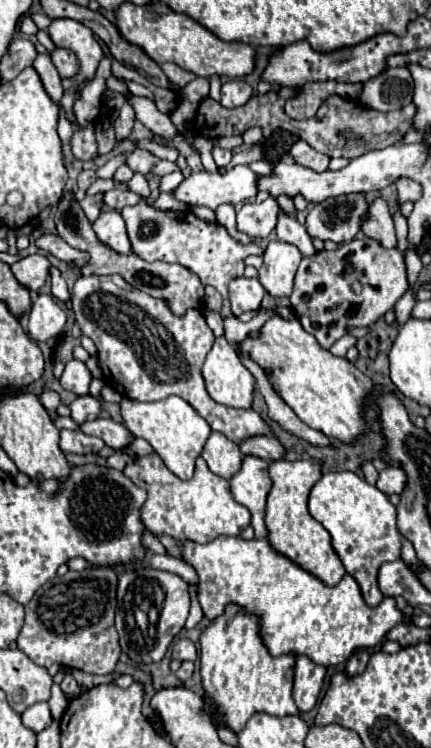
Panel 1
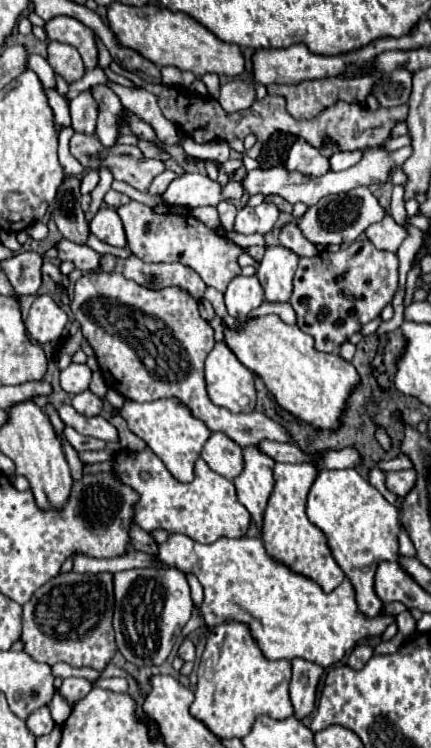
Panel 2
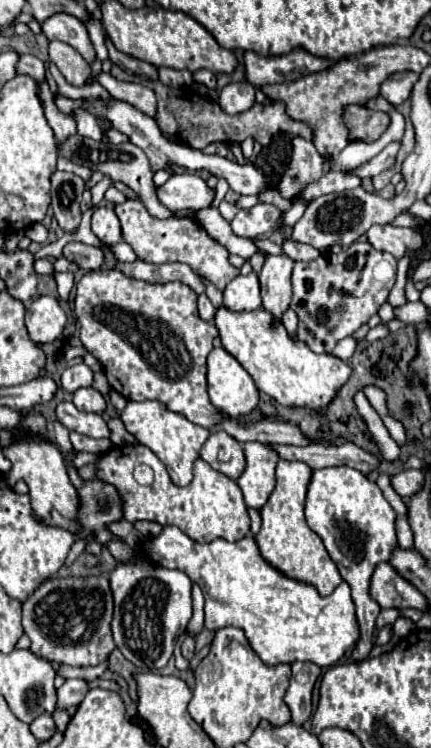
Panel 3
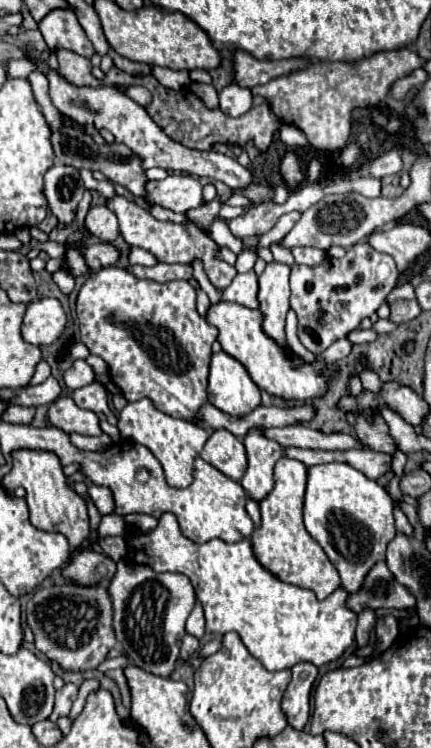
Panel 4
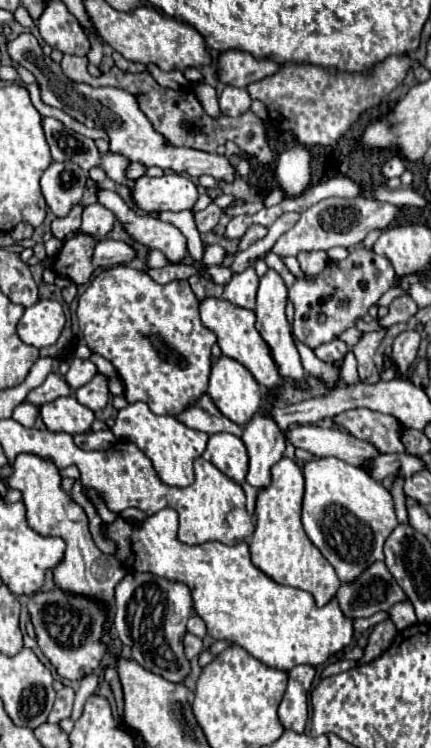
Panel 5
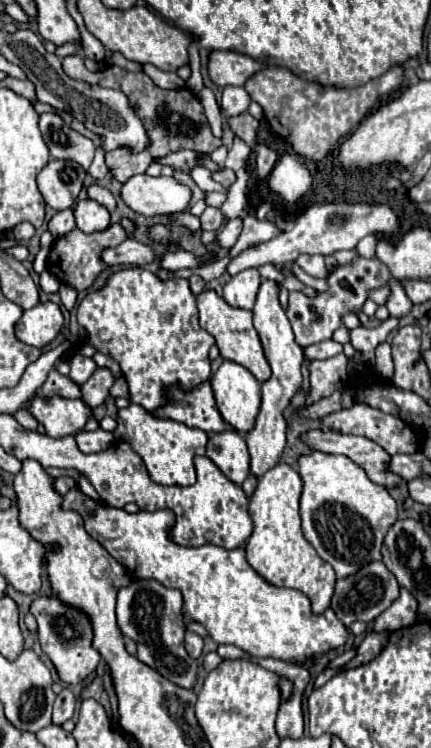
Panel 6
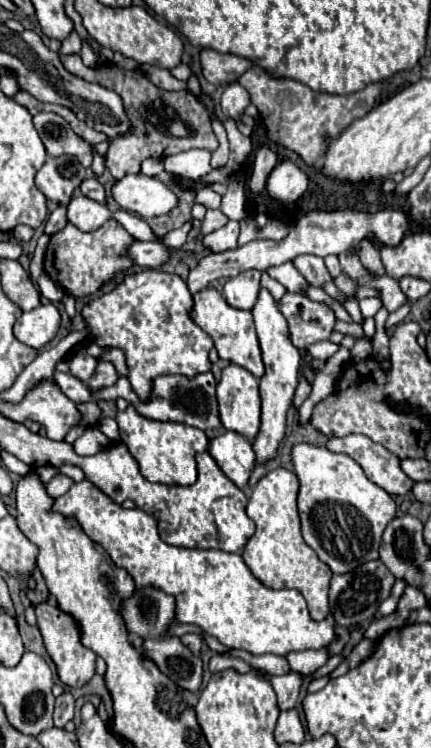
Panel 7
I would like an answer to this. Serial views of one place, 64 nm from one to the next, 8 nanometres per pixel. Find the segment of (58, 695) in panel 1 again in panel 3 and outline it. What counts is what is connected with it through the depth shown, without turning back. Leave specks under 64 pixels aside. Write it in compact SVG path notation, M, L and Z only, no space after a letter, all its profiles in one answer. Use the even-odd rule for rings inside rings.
M56 706L56 710L52 712L52 718L54 718L54 722L56 722L56 728L58 728L60 732L64 732L66 726L68 726L68 722L70 722L70 714L68 714L64 708L58 708L58 706Z

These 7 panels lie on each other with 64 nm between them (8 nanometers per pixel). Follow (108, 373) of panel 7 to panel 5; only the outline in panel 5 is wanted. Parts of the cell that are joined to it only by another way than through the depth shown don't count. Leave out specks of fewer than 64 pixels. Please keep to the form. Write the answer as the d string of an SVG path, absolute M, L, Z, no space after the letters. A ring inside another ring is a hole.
M96 374L86 386L78 388L74 396L76 396L76 400L78 400L82 406L86 406L86 408L90 408L90 410L94 410L94 412L96 412L96 410L102 410L102 408L106 406L108 398L110 398L108 382L106 382L104 376Z

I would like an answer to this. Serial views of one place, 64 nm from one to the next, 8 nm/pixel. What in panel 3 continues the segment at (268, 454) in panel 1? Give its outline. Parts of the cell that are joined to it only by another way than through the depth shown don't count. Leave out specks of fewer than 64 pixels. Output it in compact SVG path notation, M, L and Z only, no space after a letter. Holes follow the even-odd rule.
M352 442L346 444L308 444L308 446L282 446L272 444L270 446L280 460L296 460L306 462L310 468L330 468L330 466L350 466L354 470L360 470L368 474L378 466L378 460L358 448Z

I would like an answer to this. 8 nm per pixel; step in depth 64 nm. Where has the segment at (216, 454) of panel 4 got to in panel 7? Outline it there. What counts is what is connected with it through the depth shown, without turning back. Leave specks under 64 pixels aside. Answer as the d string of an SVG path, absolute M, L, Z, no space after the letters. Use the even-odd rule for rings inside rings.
M226 430L210 440L208 454L238 488L246 486L256 464L256 454L246 438L242 438L238 432Z

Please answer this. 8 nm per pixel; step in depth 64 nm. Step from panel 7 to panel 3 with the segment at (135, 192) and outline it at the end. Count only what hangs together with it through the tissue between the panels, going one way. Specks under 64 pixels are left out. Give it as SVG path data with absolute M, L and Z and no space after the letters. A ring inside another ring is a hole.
M192 172L172 174L170 180L158 188L158 200L172 212L206 208L214 202L214 196L216 190L208 188L206 180Z

